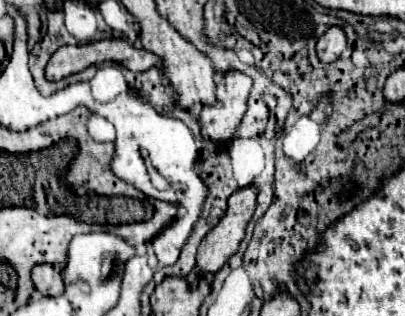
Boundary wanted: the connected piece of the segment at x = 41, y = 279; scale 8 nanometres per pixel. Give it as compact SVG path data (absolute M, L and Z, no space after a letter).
M36 265L32 269L32 281L42 295L58 297L60 293L64 293L64 283L62 283L60 271L54 269L52 265Z

